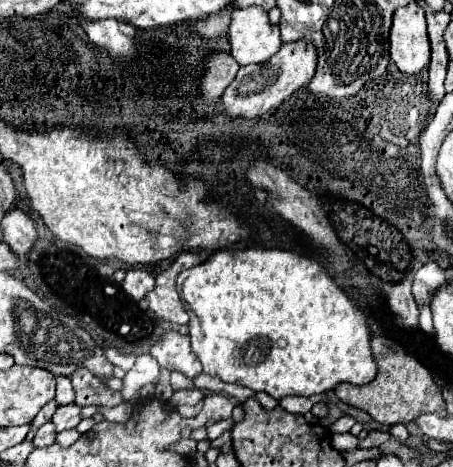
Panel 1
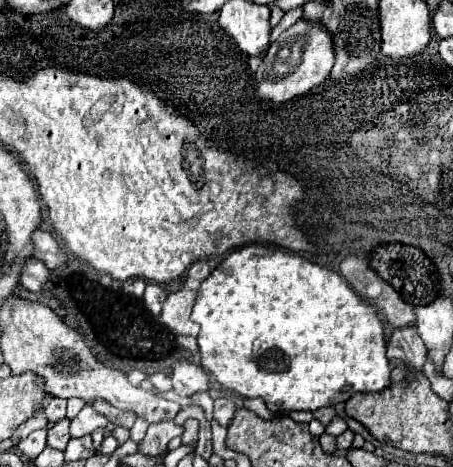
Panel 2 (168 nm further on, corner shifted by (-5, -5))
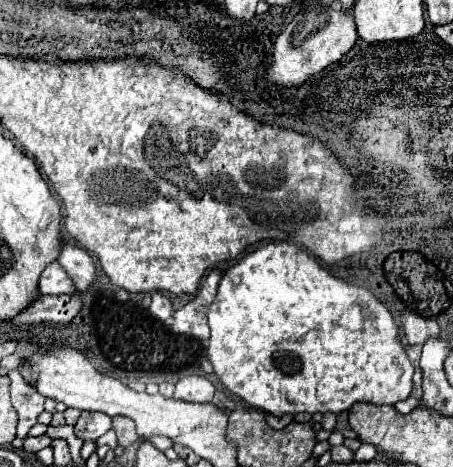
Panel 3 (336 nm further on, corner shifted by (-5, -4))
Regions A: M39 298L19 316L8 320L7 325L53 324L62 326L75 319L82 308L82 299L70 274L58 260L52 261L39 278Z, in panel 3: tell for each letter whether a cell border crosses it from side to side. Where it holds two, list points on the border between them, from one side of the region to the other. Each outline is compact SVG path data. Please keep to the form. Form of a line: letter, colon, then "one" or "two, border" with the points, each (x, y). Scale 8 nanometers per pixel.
A: two, border (77, 293), (58, 294), (40, 294)

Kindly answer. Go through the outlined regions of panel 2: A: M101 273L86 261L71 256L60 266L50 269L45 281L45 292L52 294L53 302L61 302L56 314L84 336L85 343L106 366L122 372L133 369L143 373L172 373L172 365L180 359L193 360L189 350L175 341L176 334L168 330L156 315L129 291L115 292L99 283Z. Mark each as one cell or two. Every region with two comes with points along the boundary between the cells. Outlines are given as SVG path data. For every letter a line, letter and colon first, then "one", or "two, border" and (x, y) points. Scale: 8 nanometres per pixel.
A: one

